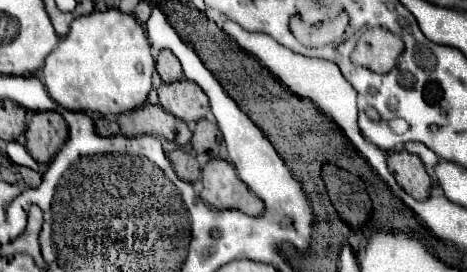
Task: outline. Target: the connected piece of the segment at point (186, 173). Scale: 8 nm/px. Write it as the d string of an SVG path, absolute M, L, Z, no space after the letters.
M177 148L169 154L169 160L173 164L173 170L177 172L177 176L185 182L195 182L201 176L201 166L195 160L195 156L191 156L189 152L185 152L183 148Z

